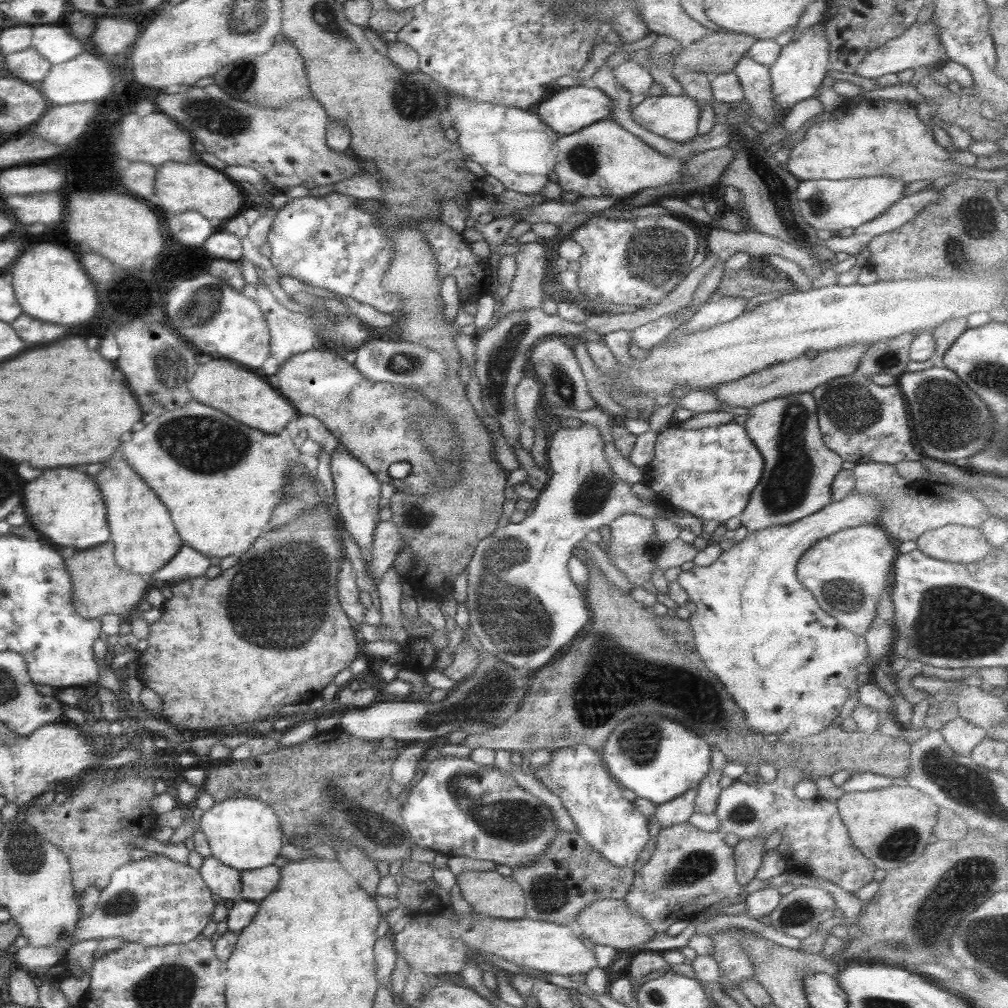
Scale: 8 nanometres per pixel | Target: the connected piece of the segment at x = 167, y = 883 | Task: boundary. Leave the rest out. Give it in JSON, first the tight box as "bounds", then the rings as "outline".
{"bounds":[69,854,216,947],"outline":[[[160,854],[118,866],[111,873],[109,882],[100,890],[98,898],[99,902],[95,903],[92,913],[78,920],[73,931],[73,943],[69,946],[85,940],[101,941],[104,938],[121,938],[123,943],[135,943],[143,947],[186,944],[200,936],[202,929],[211,920],[216,900],[198,870]]]}

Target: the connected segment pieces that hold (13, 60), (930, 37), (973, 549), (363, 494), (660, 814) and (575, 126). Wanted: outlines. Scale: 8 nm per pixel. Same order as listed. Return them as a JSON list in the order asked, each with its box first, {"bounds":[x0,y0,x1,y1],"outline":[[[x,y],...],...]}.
[{"bounds":[3,48,49,85],"outline":[[[27,48],[3,57],[3,72],[30,85],[38,84],[47,74],[49,64],[35,50]]]},{"bounds":[852,18,944,78],"outline":[[[930,18],[925,24],[915,22],[901,35],[867,53],[852,74],[859,78],[877,78],[884,74],[897,74],[907,68],[915,69],[918,66],[935,65],[944,53],[938,36],[933,18]]]},{"bounds":[915,524,991,564],"outline":[[[947,524],[922,532],[915,540],[916,549],[941,562],[967,564],[985,558],[991,546],[978,527]]]},{"bounds":[330,446,381,555],"outline":[[[341,446],[330,456],[330,478],[335,493],[337,513],[345,532],[353,538],[363,555],[370,551],[370,542],[375,525],[380,521],[378,517],[379,487],[381,483],[359,460],[349,456],[349,452]]]},{"bounds":[653,788,696,828],"outline":[[[692,788],[669,802],[654,806],[653,818],[657,820],[659,828],[667,828],[687,820],[693,814],[695,795],[696,788]]]},{"bounds":[532,85,611,134],"outline":[[[573,85],[558,88],[532,110],[554,133],[571,134],[598,120],[609,118],[611,100],[596,88]]]}]

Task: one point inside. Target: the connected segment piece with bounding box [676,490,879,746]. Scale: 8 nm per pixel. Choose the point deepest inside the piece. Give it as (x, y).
(787, 664)

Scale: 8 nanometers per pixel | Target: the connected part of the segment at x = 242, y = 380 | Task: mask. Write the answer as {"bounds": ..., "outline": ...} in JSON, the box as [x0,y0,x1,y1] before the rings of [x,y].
{"bounds":[186,360,298,435],"outline":[[[209,360],[205,364],[199,364],[186,387],[195,402],[213,406],[229,418],[263,434],[278,435],[287,422],[298,416],[290,402],[275,388],[267,386],[259,376],[241,370],[235,362],[229,360]]]}

